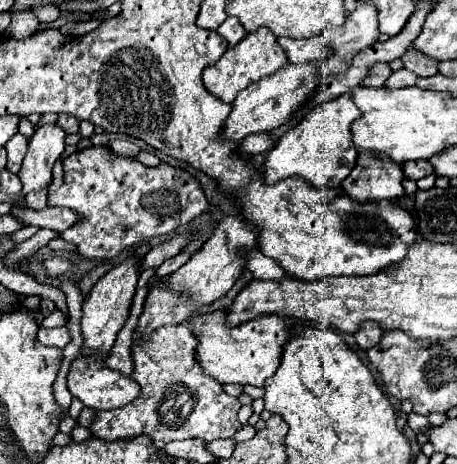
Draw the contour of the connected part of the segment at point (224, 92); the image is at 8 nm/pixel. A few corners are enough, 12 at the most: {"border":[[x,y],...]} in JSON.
{"border":[[259,27],[203,71],[207,91],[233,103],[285,67],[273,31]]}

